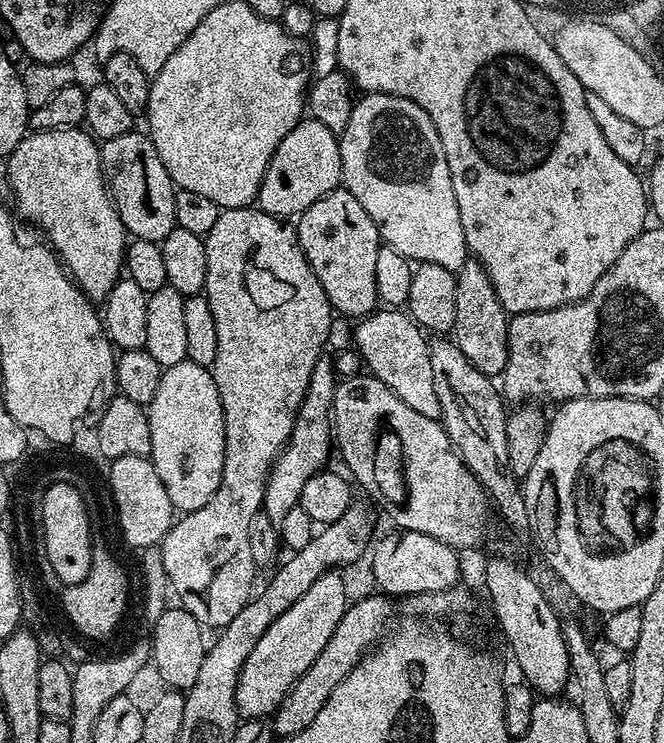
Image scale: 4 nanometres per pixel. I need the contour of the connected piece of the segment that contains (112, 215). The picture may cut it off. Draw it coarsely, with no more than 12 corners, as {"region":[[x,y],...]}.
{"region":[[32,132],[6,157],[15,215],[89,300],[121,279],[126,233],[100,144]]}

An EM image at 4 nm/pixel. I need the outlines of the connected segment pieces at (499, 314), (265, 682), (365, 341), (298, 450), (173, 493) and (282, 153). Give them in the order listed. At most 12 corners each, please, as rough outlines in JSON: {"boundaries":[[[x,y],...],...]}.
{"boundaries":[[[475,258],[456,273],[454,341],[482,374],[508,361],[510,314]],[[322,574],[258,638],[236,710],[271,717],[310,670],[350,603]],[[404,310],[357,324],[365,369],[440,420],[430,340]],[[310,374],[294,430],[274,462],[263,511],[275,522],[333,451],[338,375]],[[163,369],[147,404],[150,459],[173,509],[222,482],[222,402],[211,371]],[[301,118],[278,142],[258,207],[296,218],[341,187],[337,133]]]}

